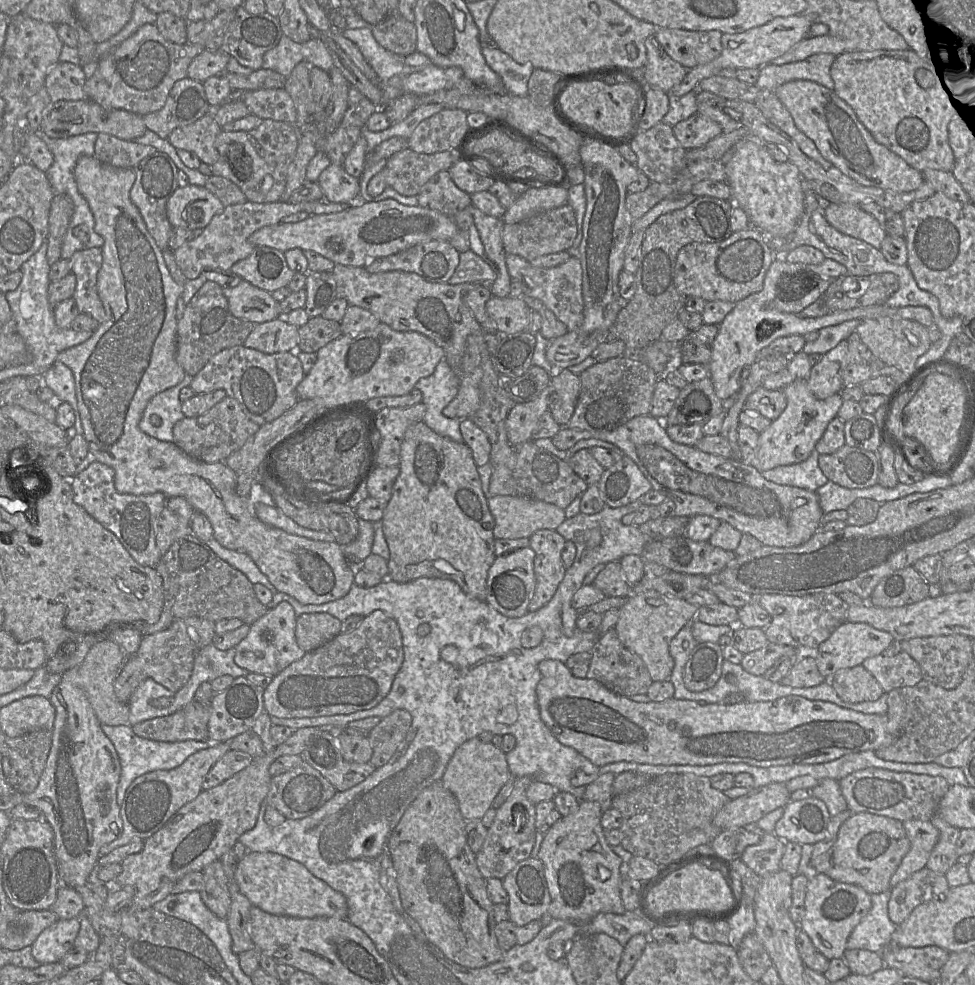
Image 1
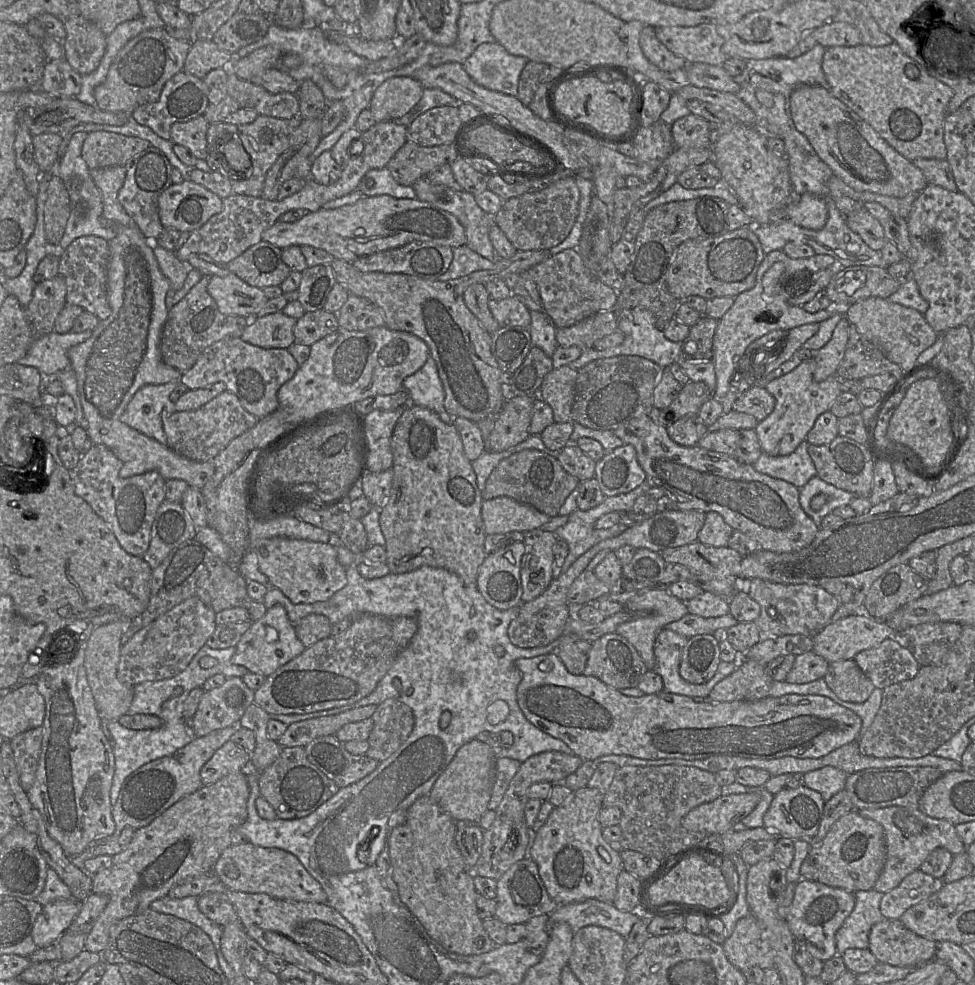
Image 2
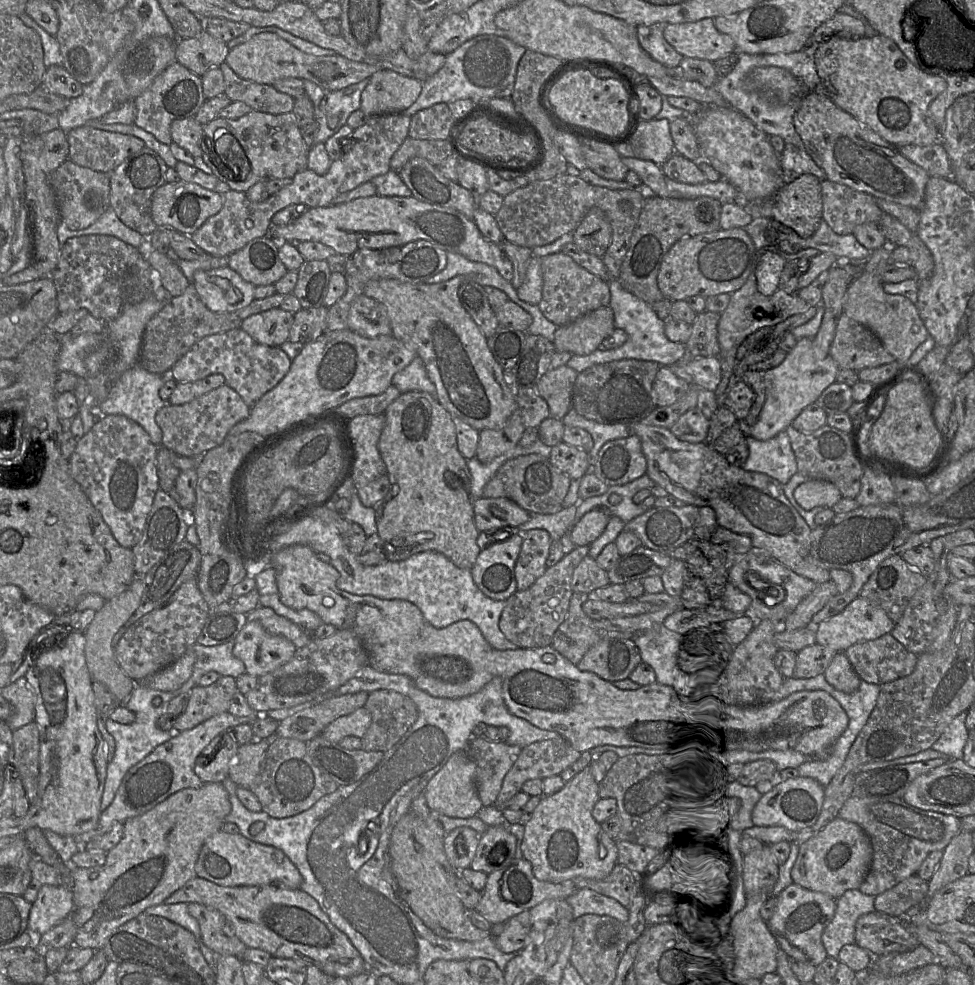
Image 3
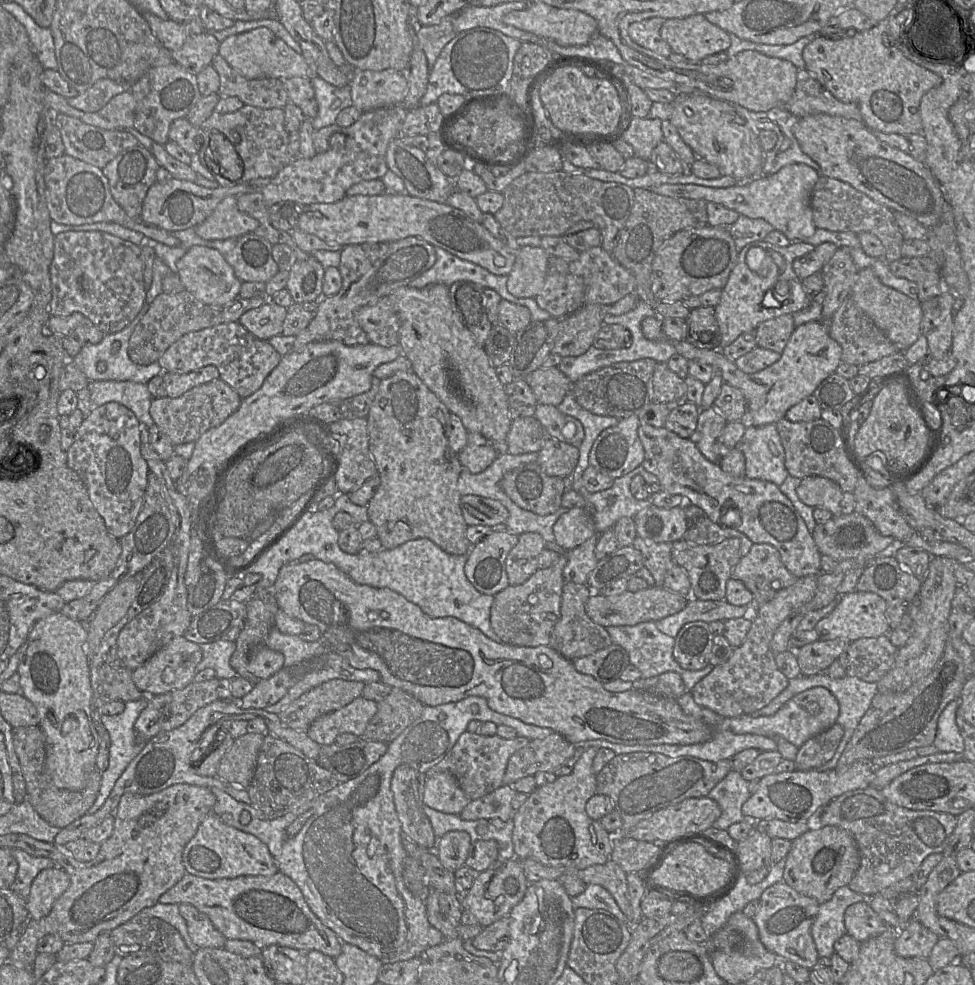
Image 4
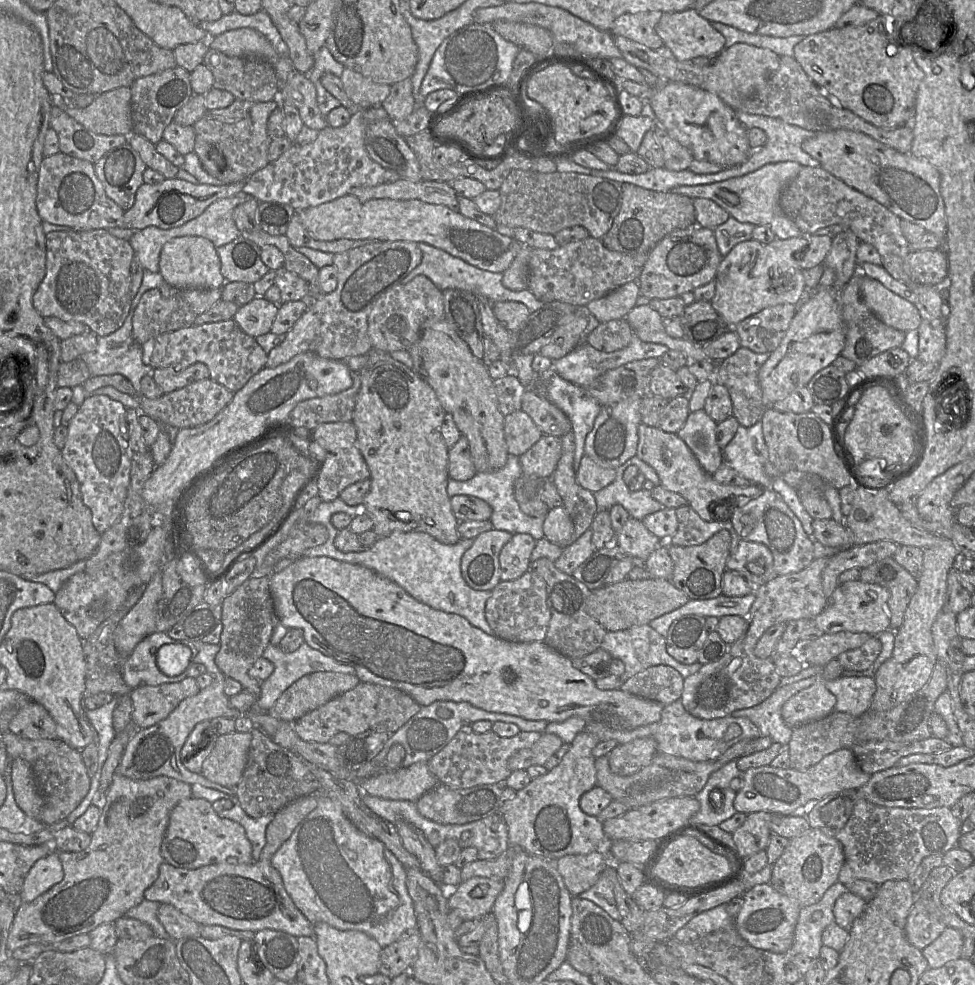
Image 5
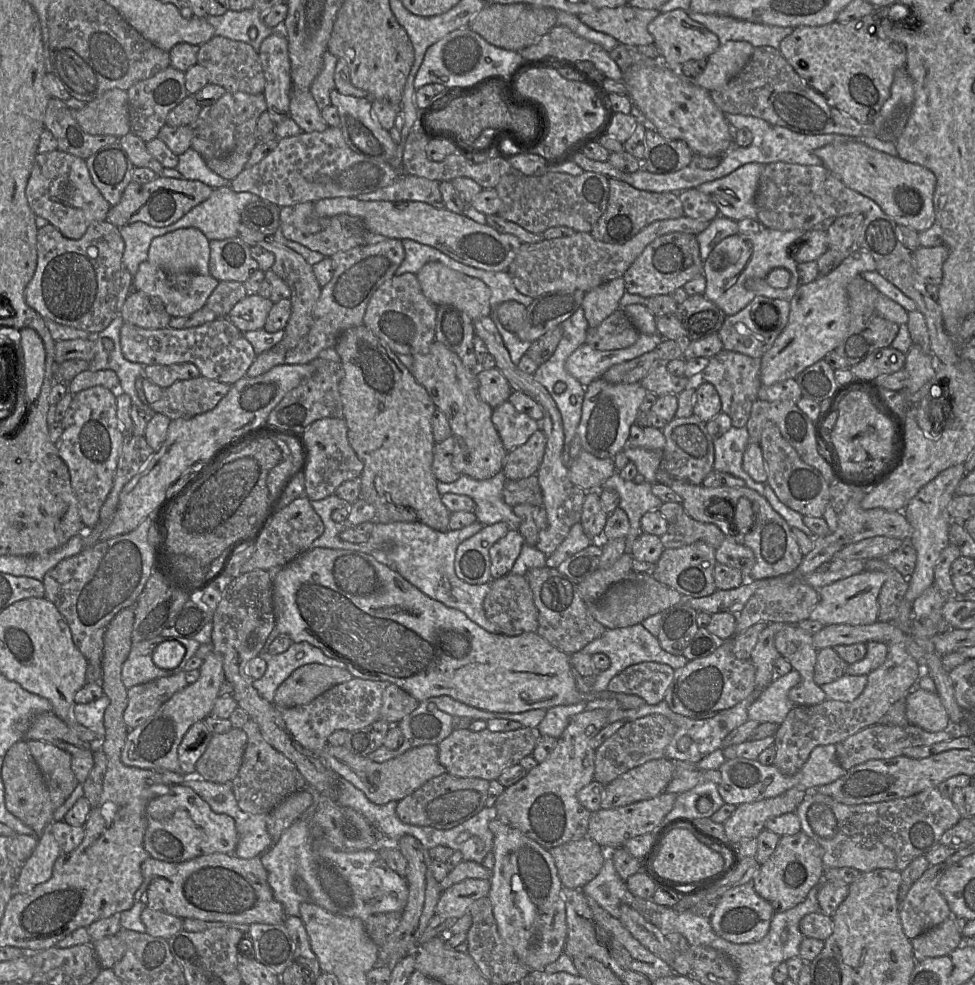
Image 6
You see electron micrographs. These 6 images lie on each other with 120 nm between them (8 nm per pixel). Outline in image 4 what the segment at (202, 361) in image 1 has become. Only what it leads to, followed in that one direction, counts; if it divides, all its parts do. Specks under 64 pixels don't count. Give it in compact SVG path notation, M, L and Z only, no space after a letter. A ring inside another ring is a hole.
M187 290L178 294L162 292L153 300L148 311L134 329L128 345L129 357L139 365L157 362L163 353L183 335L224 323L221 309L203 303Z

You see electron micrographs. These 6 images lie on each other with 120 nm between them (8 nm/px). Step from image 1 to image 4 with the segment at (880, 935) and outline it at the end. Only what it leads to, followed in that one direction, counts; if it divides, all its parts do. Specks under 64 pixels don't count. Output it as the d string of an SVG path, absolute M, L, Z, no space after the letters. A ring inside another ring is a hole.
M842 886L828 901L819 905L811 926L811 935L819 957L830 958L835 952L835 941L847 933L844 924L844 913L847 907L861 901L870 905L871 896L859 894L848 886Z

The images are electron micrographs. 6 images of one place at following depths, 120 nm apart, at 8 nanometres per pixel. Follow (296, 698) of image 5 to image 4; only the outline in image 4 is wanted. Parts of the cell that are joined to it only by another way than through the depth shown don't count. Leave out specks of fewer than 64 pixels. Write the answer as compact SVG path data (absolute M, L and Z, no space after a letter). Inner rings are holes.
M332 679L306 692L278 714L285 726L305 731L320 716L338 710L362 695L365 683Z

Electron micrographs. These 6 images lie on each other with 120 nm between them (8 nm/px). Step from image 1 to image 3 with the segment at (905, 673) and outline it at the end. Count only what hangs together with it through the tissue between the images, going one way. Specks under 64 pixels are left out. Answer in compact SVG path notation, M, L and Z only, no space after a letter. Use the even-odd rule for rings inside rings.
M890 633L854 644L844 651L861 681L883 685L908 676L918 656L909 652Z

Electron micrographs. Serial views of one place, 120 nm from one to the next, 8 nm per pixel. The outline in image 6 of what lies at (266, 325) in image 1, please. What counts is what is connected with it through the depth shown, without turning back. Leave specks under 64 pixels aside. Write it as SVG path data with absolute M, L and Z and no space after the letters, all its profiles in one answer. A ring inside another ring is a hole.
M258 294L247 295L235 304L228 319L242 332L263 329L273 304Z

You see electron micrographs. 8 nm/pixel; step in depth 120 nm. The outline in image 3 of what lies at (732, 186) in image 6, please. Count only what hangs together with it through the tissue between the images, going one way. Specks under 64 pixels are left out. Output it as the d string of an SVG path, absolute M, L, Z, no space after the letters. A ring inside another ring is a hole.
M622 157L621 160L629 170L633 170L639 175L646 195L657 195L663 198L672 197L672 191L666 185L666 176L661 165L637 157ZM802 174L790 183L783 184L772 196L750 202L747 211L753 218L766 217L790 227L803 237L813 235L822 221L821 180L812 174Z

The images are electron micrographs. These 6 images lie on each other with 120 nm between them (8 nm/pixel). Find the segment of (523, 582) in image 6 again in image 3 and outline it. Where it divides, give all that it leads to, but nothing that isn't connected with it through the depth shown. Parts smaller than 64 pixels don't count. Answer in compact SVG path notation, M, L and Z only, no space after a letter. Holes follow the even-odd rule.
M580 546L565 554L553 567L547 568L528 589L516 591L505 602L499 629L507 640L519 648L531 649L550 646L558 627L564 622L573 594L571 580L575 568L589 554L589 546Z

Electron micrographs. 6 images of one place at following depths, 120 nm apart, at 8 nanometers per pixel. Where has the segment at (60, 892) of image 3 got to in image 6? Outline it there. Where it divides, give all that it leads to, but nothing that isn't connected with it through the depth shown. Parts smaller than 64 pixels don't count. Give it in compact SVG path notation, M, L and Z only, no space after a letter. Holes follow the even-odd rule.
M50 829L37 836L38 844L20 872L13 895L30 892L35 886L47 882L55 861L61 855L61 848Z

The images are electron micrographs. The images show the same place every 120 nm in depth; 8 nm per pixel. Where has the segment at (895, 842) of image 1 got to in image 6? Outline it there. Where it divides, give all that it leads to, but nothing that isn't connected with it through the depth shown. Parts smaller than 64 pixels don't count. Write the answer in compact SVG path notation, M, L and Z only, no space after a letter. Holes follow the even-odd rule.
M803 831L781 836L772 855L761 864L752 879L753 888L771 904L775 913L791 909L803 902L809 891L821 881L825 870L822 858L821 847Z

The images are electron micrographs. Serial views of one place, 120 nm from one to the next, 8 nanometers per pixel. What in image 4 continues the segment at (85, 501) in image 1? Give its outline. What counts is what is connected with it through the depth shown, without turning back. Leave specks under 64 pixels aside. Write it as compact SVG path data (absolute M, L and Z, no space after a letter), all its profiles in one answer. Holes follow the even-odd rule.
M108 402L95 407L84 418L74 435L74 442L68 449L67 462L84 482L89 497L98 513L105 521L108 532L117 539L127 535L134 527L143 507L145 492L148 485L149 467L141 454L140 422L136 415L125 406Z

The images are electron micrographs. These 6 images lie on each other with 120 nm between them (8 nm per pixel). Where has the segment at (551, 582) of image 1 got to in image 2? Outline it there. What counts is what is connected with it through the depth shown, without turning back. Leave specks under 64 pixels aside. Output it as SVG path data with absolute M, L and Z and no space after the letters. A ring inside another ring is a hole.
M540 529L525 533L525 552L521 560L522 601L529 602L540 596L554 578L553 546L558 540L555 533Z

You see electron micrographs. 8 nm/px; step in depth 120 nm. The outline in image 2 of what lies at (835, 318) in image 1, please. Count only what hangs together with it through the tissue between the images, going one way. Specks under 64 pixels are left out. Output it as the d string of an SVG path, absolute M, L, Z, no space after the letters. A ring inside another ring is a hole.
M774 250L765 254L757 271L755 286L737 295L731 308L718 320L713 338L712 362L716 375L716 387L713 390L713 397L721 400L728 393L738 362L750 343L771 331L788 331L804 324L820 323L832 317L835 313L839 313L834 309L833 303L824 310L809 313L801 306L789 304L784 291L784 284L787 279L792 278L797 273L803 271L817 272L835 264L836 260L827 254L815 254L808 258L791 258L783 250ZM762 312L771 312L777 317L777 322L764 323L758 321L758 315Z

